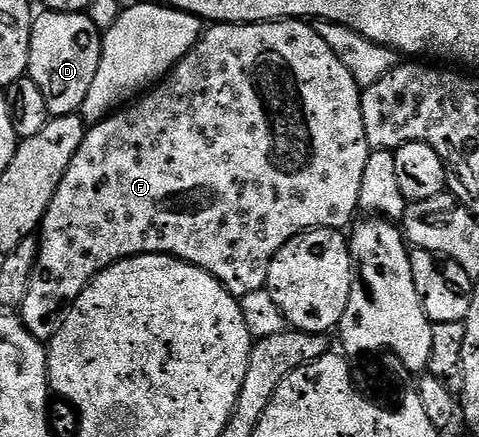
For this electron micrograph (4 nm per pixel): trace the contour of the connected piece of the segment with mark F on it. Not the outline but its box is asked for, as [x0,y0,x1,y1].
[19,19,371,339]

